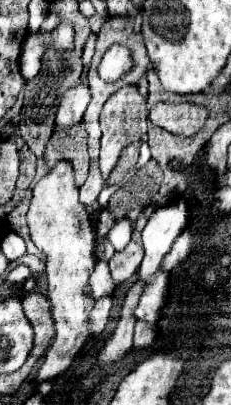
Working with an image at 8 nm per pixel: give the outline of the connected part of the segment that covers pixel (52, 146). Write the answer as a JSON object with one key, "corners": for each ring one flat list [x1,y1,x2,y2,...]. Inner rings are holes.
{"corners":[[83,122,71,126,71,128,59,128,47,142,43,158,47,160,47,166,55,166,59,158,67,158,75,166,75,178,77,186,81,186,89,172,89,154,87,154,87,130,83,128]]}

